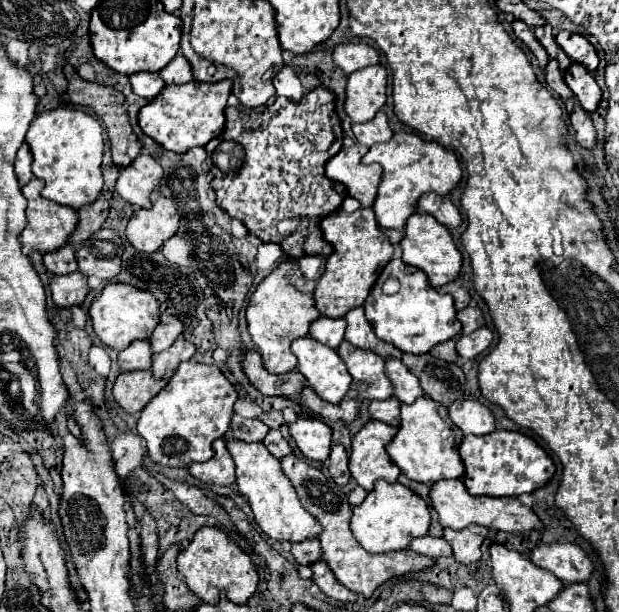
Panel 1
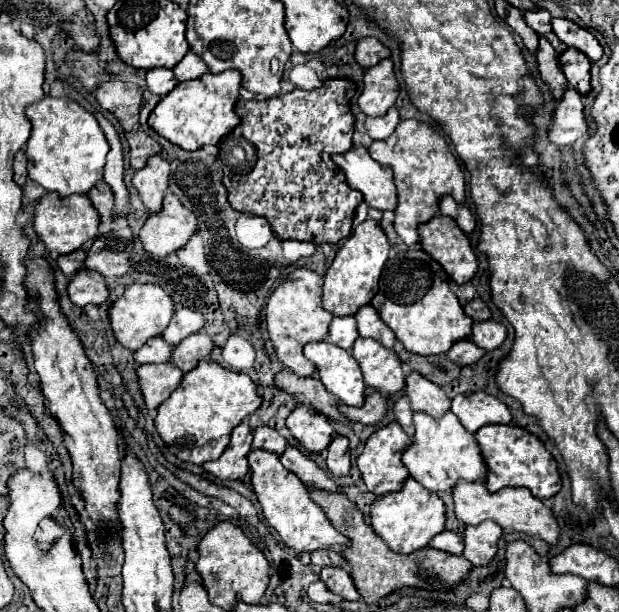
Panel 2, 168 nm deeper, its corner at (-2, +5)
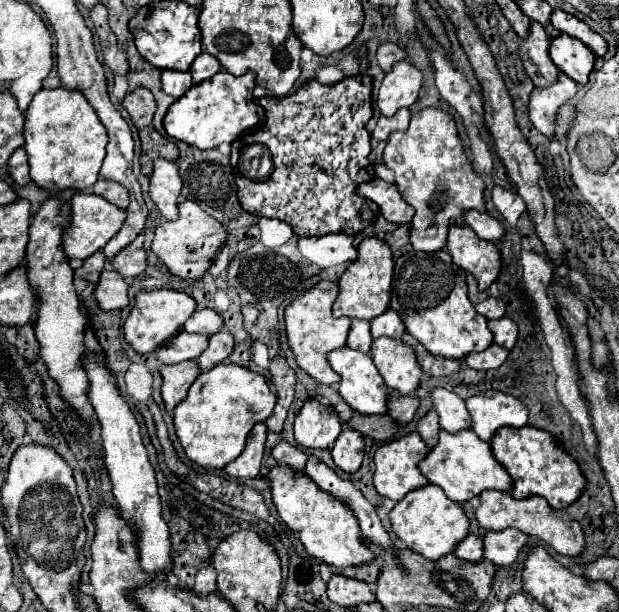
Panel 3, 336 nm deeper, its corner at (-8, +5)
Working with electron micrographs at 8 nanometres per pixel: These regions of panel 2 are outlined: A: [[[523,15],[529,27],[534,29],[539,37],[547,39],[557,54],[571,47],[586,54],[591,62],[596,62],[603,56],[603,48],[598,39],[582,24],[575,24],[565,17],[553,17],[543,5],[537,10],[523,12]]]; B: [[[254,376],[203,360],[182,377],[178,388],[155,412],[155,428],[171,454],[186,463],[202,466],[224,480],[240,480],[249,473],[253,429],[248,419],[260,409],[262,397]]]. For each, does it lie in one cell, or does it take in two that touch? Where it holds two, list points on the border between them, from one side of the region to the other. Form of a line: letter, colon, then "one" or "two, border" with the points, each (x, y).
A: two, border (552, 16), (550, 27), (553, 33), (567, 46)
B: two, border (245, 420), (230, 434), (230, 439), (219, 457), (201, 465)

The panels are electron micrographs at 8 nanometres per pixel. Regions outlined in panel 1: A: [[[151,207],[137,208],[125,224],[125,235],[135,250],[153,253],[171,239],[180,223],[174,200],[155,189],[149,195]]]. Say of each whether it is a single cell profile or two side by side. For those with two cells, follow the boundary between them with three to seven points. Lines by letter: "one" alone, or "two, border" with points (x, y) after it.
A: one

